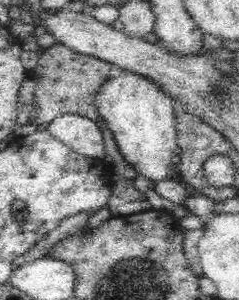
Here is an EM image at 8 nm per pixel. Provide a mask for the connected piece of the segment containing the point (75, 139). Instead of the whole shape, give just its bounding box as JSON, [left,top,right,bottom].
[47,114,104,158]

